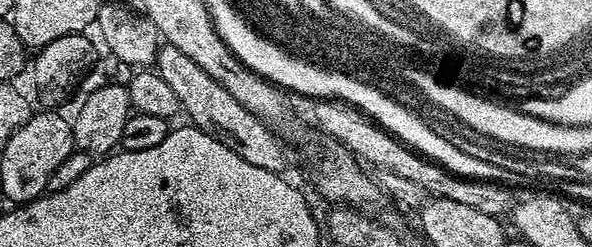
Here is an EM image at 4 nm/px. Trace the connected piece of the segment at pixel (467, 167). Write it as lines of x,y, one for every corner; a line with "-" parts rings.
273,42
233,43
232,46
231,43
227,43
227,47
248,69
254,69
257,74
264,77
265,80
273,82
282,90
290,89
293,93
302,93
303,96
309,97
308,99
332,99
354,105
370,121
377,122
382,129
392,133
400,141
404,141
410,149
417,150
421,156
437,162
444,169
450,169
452,173
458,173
460,177
472,177
474,181
491,181
495,185
506,187
522,184
523,178
505,164
493,159
486,159
484,156
477,156
472,151
466,151
459,144
452,145
447,140
441,139
417,117
416,113
399,106
383,91
375,91
375,87
367,87
367,83
358,83
356,79
348,77
339,70
326,73
321,69
309,69
309,65
301,65
301,61
293,61
293,57
285,57
285,53
277,53
277,49
273,49

